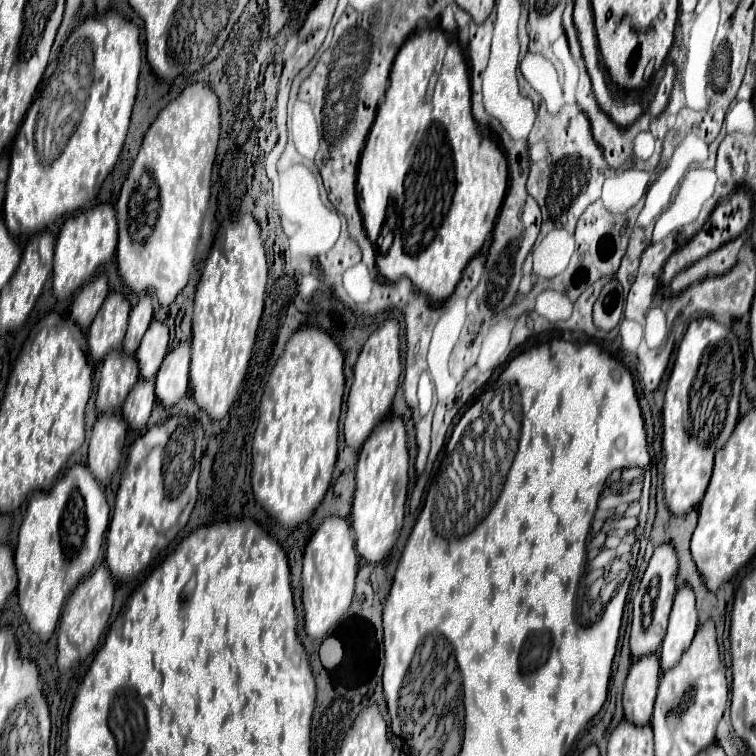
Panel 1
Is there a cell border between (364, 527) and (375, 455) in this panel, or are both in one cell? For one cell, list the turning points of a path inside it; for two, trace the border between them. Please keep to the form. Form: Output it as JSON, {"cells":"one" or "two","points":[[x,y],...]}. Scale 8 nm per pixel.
{"cells":"one","points":[[365,517]]}

